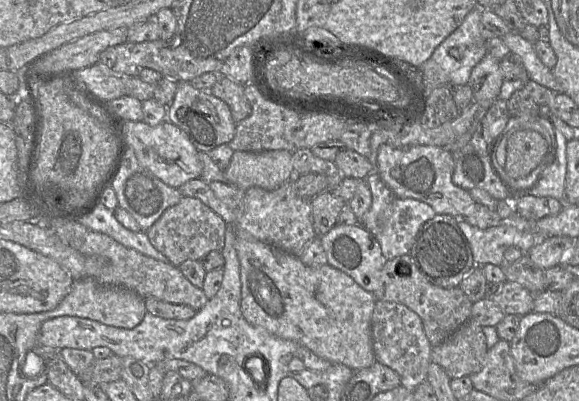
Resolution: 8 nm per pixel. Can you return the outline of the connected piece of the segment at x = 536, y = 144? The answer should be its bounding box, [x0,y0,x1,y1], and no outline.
[506,130,548,179]

